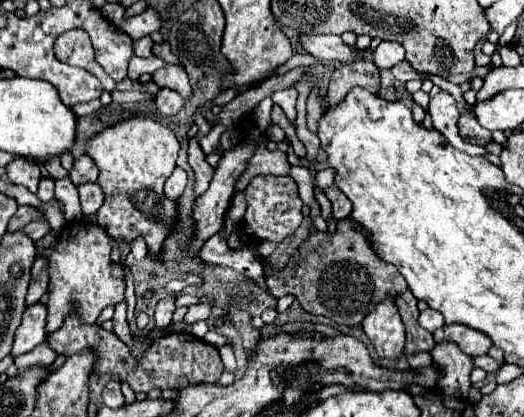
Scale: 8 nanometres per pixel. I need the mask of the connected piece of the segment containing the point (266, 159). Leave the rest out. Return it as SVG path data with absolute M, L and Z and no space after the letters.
M259 145L255 155L249 161L245 173L237 181L237 191L245 189L255 175L283 177L283 175L289 175L289 169L291 169L291 165L287 161L287 153L280 150L270 151L265 145Z

